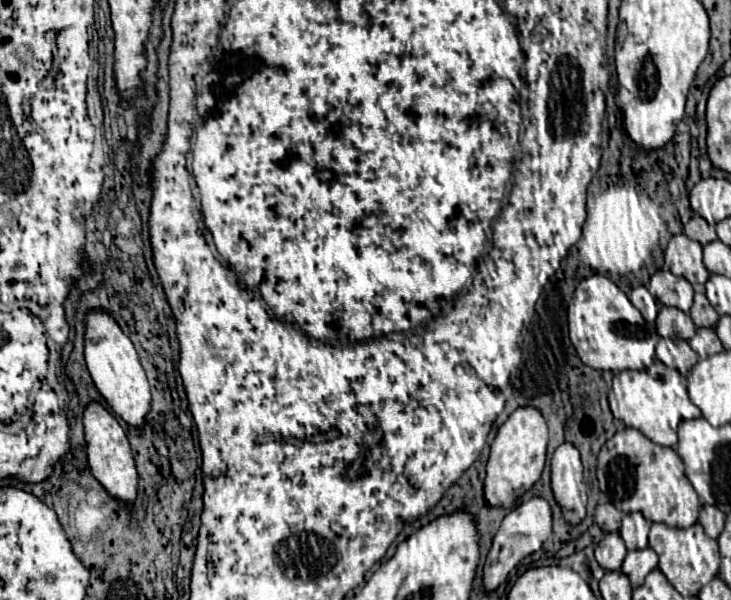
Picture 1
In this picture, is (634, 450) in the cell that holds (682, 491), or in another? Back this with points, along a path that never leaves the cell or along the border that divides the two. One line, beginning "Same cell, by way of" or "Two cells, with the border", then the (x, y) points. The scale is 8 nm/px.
Same cell, by way of (657, 470)

